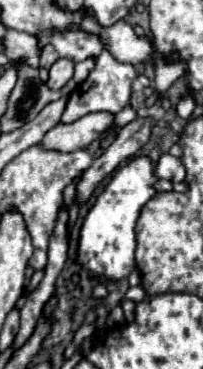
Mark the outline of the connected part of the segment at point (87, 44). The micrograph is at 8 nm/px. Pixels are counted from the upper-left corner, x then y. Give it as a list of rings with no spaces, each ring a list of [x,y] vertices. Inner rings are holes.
[[[70,29],[70,31],[64,31],[64,33],[54,31],[54,37],[39,35],[38,47],[40,52],[42,47],[47,44],[54,45],[60,57],[66,57],[66,59],[70,59],[74,63],[80,63],[80,61],[84,61],[88,57],[98,57],[100,51],[104,49],[100,37],[78,31],[78,29]]]

